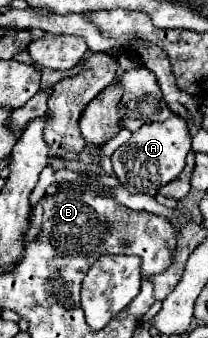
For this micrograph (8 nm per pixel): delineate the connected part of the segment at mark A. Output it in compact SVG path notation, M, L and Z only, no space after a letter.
M170 116L164 122L144 124L140 130L136 130L132 134L132 138L128 140L128 146L122 144L110 156L112 166L114 166L114 174L128 192L156 196L164 184L168 184L170 180L174 180L182 172L186 154L192 150L190 142L192 140L190 140L188 124L180 116Z

